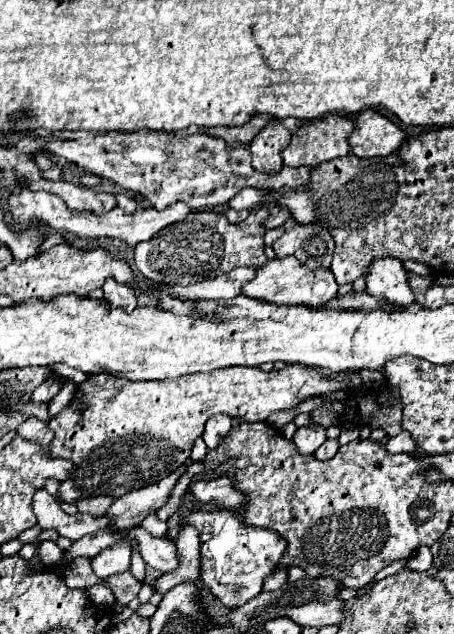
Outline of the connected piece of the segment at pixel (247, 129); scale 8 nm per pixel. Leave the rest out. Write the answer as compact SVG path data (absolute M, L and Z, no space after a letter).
M255 115L251 117L247 123L243 125L233 125L233 127L211 127L211 129L203 129L205 135L211 135L211 137L219 137L219 139L225 139L225 143L229 147L235 147L235 145L249 145L253 141L253 137L259 133L259 129L263 125L267 125L269 121L273 121L273 117L267 117L267 115Z

